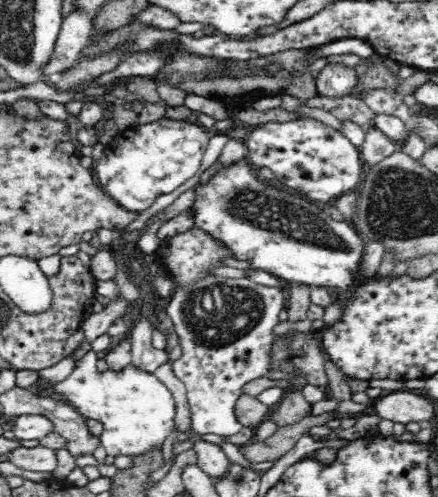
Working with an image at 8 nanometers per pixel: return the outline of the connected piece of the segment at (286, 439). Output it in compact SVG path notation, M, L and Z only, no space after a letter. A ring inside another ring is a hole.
M329 412L317 415L317 417L310 414L310 416L299 421L299 423L278 428L275 434L262 443L255 442L253 445L241 446L240 452L251 464L273 460L277 461L296 445L304 432L311 431L313 427L324 426L332 420L351 417L356 418L358 416L345 412Z

